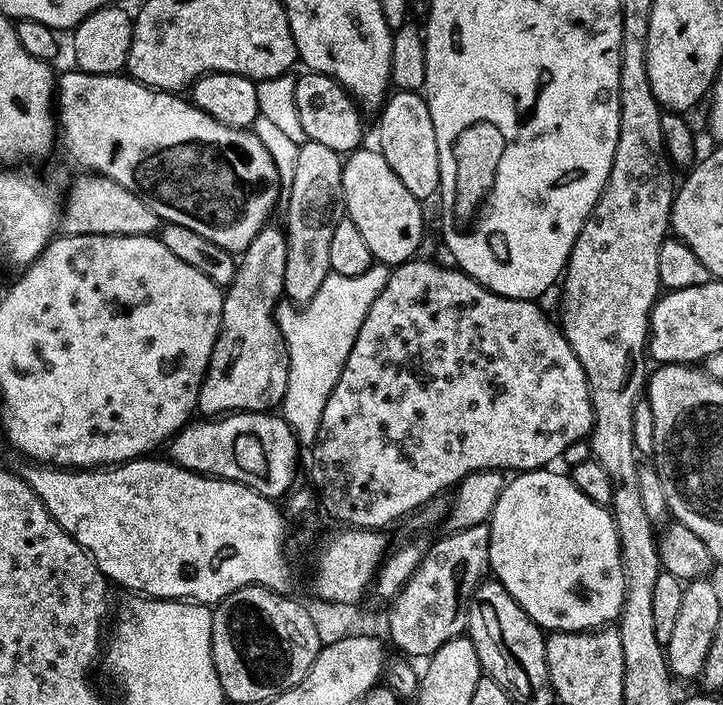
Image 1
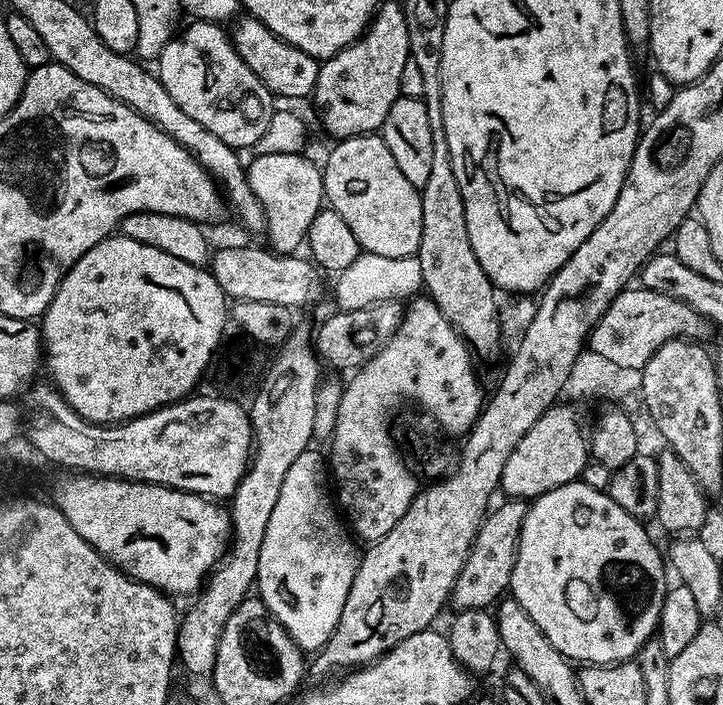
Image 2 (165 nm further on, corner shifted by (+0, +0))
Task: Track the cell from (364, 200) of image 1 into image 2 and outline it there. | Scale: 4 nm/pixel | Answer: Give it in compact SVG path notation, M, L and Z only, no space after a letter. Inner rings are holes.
M383 135L351 136L333 145L328 161L322 164L324 194L331 208L346 218L361 249L382 254L382 258L417 255L422 240L421 189L406 182Z

